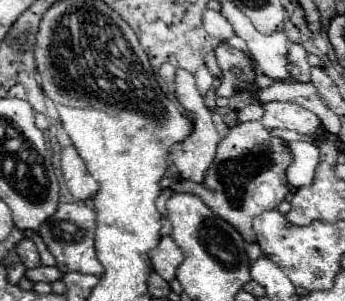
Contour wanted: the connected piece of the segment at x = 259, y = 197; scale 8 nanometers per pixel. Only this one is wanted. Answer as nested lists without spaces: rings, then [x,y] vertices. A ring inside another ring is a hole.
[[[243,122],[231,128],[227,138],[221,140],[217,156],[207,170],[205,184],[163,178],[161,186],[173,188],[175,192],[189,192],[199,196],[217,216],[235,226],[247,242],[253,242],[255,234],[251,220],[261,212],[277,208],[277,204],[283,202],[289,192],[285,178],[289,162],[293,162],[293,154],[289,154],[287,140],[273,136],[261,122]]]

